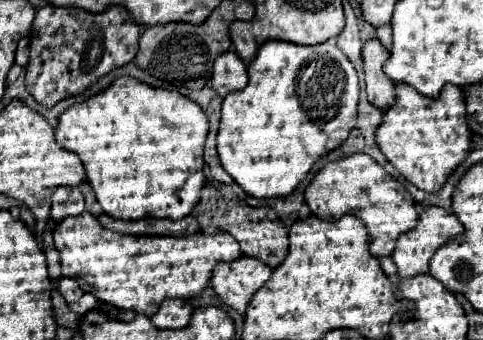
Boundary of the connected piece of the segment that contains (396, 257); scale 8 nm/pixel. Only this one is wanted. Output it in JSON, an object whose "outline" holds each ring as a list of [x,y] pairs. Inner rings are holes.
{"outline":[[[428,206],[426,210],[422,210],[418,226],[412,232],[402,234],[398,238],[398,242],[396,242],[394,252],[392,252],[392,260],[398,266],[398,278],[406,280],[406,278],[414,278],[418,274],[428,274],[428,262],[434,256],[434,250],[440,248],[440,246],[444,246],[444,242],[454,240],[462,232],[464,232],[464,228],[458,222],[458,218],[454,214],[448,214],[444,208]]]}

